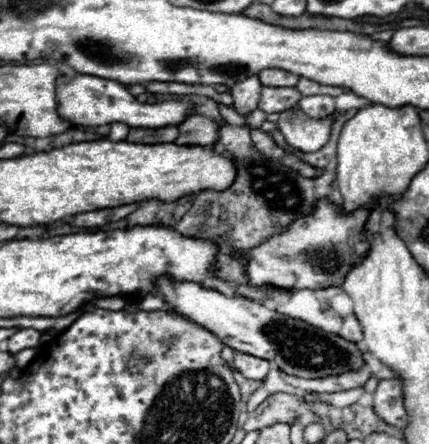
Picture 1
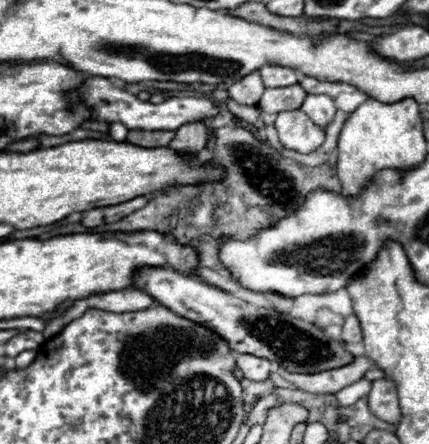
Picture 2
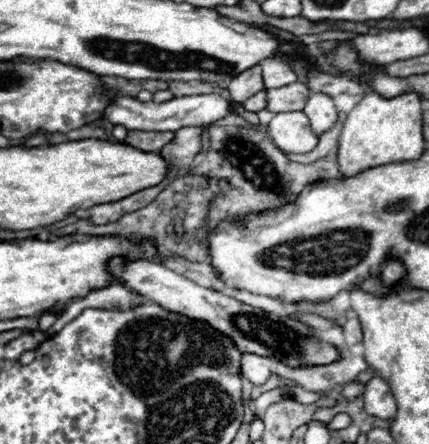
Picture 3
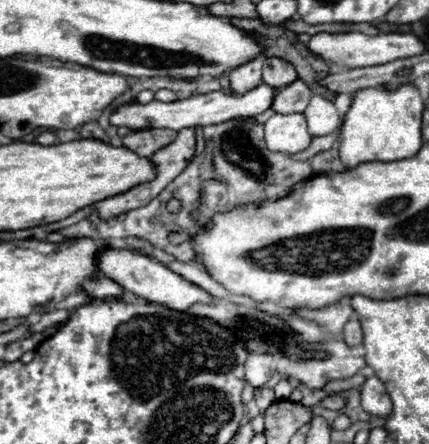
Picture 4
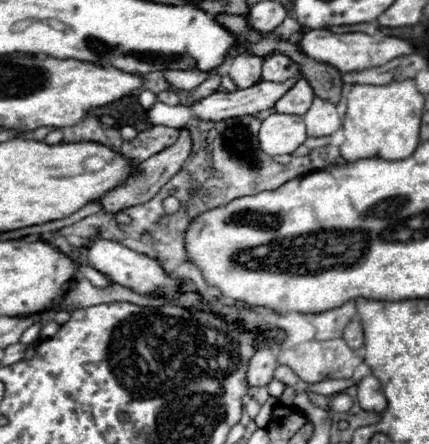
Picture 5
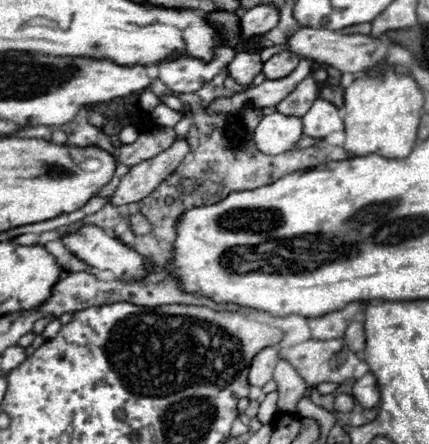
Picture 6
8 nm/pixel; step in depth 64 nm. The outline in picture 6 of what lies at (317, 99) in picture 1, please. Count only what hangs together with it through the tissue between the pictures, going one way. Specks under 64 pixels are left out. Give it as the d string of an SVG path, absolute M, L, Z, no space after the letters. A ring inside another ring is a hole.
M318 98L312 104L312 108L302 116L302 124L304 124L304 134L312 138L326 138L328 134L344 128L338 108L322 98Z

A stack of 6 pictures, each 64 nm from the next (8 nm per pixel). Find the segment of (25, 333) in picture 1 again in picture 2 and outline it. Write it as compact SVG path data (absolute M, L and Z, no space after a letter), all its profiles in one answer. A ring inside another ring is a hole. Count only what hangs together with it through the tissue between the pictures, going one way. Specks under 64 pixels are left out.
M24 330L20 334L16 334L12 340L6 342L6 356L14 358L24 350L38 350L44 344L44 336L42 332L34 332L34 330Z

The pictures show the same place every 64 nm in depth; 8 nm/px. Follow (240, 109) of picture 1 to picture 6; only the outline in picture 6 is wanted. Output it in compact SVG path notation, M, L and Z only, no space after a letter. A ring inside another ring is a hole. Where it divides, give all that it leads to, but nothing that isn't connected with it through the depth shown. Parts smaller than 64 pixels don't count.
M238 52L234 60L228 64L228 74L240 86L250 86L260 72L262 72L262 60L258 52Z

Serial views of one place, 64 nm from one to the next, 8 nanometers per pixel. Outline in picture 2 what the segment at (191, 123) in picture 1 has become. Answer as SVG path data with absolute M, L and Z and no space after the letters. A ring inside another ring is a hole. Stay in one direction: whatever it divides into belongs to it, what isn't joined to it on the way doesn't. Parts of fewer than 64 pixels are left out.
M192 122L184 124L176 130L176 138L172 140L170 148L176 152L188 152L198 154L208 144L208 126L204 122Z

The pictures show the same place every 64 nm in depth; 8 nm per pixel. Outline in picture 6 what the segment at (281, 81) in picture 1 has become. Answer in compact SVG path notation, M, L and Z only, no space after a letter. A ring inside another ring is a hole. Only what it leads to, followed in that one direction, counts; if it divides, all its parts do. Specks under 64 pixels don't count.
M282 50L278 54L274 54L268 62L264 62L264 68L262 68L262 74L268 78L268 80L280 80L280 78L286 78L290 76L296 66L298 66L300 58L290 52L290 50Z

